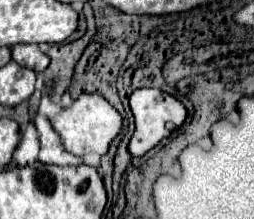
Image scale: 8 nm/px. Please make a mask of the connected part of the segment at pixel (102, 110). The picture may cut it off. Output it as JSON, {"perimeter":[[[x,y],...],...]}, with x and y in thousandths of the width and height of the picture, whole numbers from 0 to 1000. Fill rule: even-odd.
{"perimeter":[[[331,420],[307,447],[291,447],[276,484],[244,493],[236,521],[205,530],[197,566],[228,603],[260,694],[299,703],[299,712],[339,712],[339,703],[402,712],[402,703],[417,703],[441,630],[472,603],[480,530],[457,511],[457,493],[409,438]]]}

